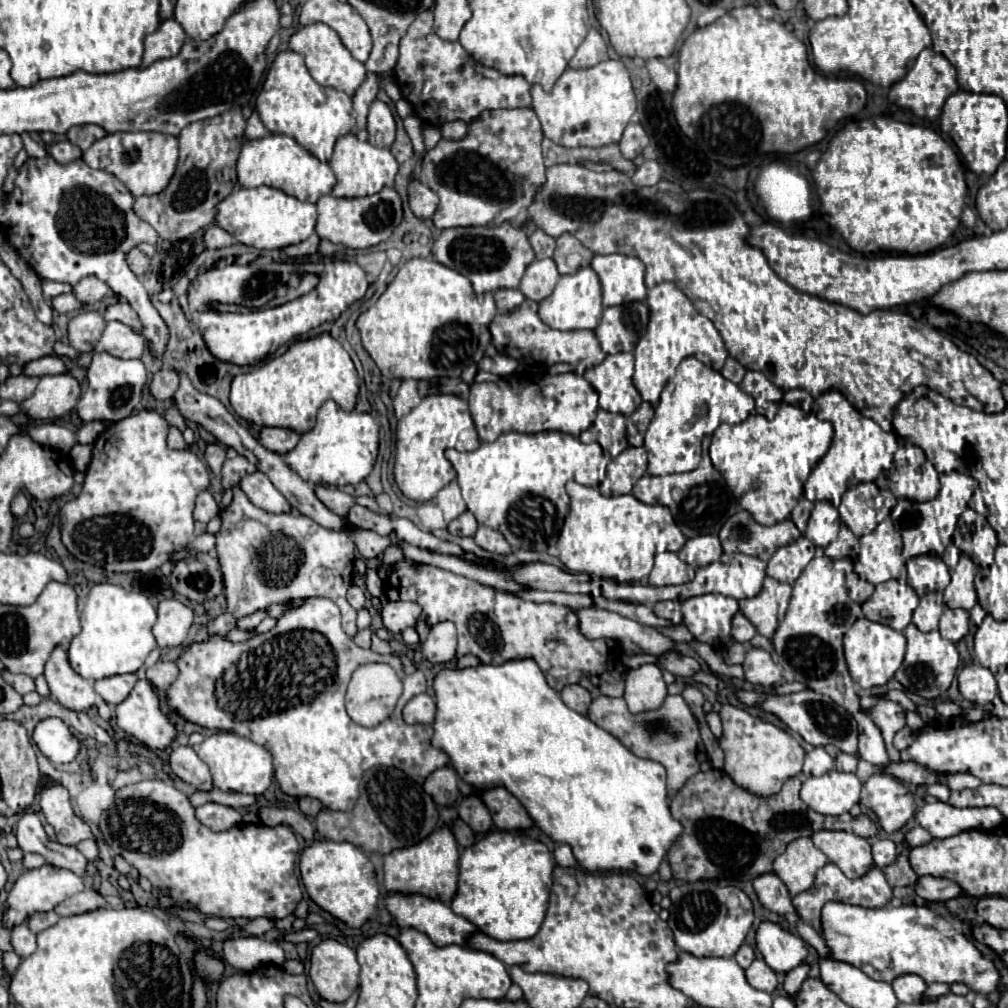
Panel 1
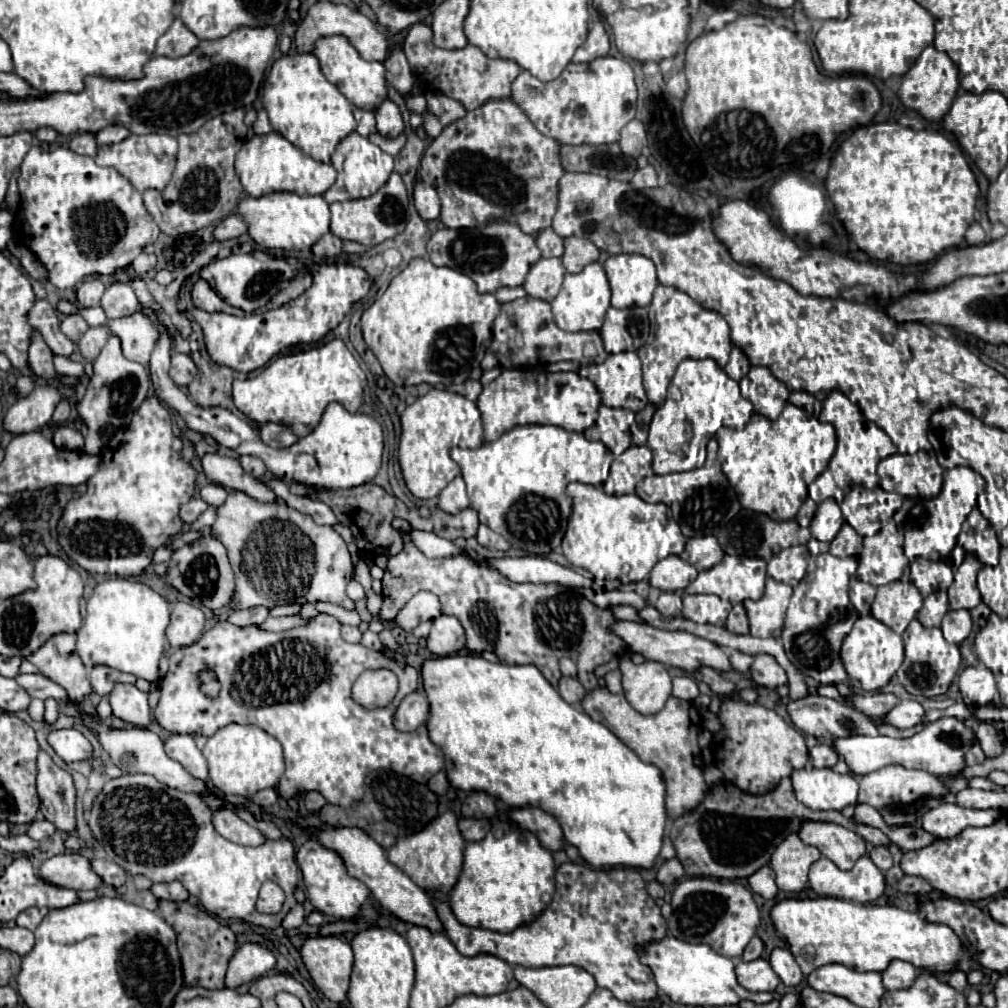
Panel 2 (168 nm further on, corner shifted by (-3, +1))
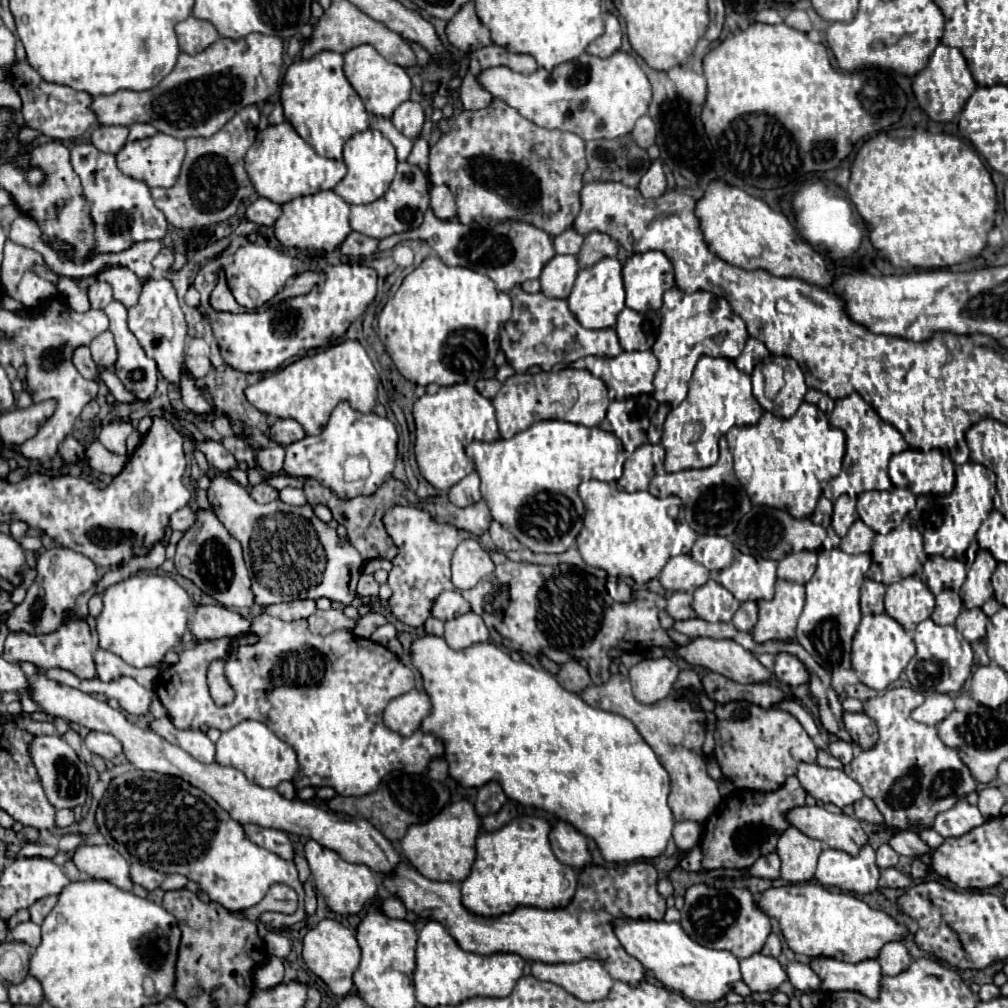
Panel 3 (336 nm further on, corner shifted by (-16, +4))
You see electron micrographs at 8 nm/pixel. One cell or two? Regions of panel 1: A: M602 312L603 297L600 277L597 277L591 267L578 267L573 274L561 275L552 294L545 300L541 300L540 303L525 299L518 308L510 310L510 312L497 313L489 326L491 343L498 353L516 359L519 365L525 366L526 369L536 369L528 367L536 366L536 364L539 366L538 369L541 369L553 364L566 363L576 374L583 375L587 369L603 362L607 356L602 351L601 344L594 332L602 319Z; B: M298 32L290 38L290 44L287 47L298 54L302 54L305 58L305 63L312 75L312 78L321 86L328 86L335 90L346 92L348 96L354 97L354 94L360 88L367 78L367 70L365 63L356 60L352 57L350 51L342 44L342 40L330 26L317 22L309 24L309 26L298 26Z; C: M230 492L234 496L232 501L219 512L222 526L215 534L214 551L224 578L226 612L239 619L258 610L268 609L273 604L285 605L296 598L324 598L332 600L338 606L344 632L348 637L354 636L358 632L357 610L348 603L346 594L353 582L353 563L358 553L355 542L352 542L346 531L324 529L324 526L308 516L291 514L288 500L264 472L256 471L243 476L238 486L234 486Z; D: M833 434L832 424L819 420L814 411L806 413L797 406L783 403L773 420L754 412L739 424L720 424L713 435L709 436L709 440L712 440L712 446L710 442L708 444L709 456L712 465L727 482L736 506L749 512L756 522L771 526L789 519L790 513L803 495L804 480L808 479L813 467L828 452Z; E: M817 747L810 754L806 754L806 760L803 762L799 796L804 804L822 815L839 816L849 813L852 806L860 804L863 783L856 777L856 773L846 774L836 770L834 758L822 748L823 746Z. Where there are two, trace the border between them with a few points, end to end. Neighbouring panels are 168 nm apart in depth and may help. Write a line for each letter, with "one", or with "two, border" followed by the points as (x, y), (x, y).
A: two, border (539, 303), (537, 312), (539, 317), (548, 326), (560, 330), (580, 328), (593, 330)
B: one
C: two, border (237, 486), (254, 505), (271, 512), (289, 512)
D: one
E: two, border (834, 769), (819, 775), (802, 777)

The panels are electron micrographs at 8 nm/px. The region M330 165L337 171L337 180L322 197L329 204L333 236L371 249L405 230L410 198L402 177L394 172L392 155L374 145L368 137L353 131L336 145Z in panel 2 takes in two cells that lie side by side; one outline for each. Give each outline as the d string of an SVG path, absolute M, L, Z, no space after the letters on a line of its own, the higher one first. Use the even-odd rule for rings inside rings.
M353 131L336 145L335 152L330 158L330 165L337 171L337 180L322 196L328 204L367 198L375 194L394 172L394 157L374 145L368 137Z
M393 172L385 185L370 197L329 204L330 232L339 240L354 241L366 249L395 238L407 225L410 198L405 188L402 177Z

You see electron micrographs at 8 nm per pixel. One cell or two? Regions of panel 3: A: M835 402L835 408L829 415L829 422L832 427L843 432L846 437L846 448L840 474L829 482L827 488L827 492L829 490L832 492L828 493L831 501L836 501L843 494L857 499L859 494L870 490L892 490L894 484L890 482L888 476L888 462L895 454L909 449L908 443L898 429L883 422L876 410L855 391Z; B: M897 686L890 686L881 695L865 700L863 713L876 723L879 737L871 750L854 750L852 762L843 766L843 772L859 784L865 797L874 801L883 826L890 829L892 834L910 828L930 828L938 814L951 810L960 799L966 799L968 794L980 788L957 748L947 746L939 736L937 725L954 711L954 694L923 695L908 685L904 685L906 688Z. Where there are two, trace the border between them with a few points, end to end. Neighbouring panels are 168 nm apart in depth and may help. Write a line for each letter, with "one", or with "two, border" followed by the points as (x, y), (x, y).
A: one
B: two, border (925, 695), (922, 703), (911, 715), (917, 721), (936, 725)

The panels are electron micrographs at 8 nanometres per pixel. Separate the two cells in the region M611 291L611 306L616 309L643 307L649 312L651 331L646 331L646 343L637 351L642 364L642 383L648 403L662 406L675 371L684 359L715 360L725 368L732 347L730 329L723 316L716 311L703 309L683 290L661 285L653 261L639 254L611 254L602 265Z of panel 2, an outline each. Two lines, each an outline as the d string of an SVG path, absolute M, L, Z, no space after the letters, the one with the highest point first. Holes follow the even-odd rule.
M611 254L602 266L612 294L611 306L648 308L655 288L660 285L651 259L639 254Z
M661 284L655 288L647 312L651 321L651 331L649 337L646 331L646 343L636 351L642 364L642 383L648 403L662 406L668 393L668 385L684 359L711 359L725 368L734 345L731 344L729 325L719 313L703 309L683 290Z

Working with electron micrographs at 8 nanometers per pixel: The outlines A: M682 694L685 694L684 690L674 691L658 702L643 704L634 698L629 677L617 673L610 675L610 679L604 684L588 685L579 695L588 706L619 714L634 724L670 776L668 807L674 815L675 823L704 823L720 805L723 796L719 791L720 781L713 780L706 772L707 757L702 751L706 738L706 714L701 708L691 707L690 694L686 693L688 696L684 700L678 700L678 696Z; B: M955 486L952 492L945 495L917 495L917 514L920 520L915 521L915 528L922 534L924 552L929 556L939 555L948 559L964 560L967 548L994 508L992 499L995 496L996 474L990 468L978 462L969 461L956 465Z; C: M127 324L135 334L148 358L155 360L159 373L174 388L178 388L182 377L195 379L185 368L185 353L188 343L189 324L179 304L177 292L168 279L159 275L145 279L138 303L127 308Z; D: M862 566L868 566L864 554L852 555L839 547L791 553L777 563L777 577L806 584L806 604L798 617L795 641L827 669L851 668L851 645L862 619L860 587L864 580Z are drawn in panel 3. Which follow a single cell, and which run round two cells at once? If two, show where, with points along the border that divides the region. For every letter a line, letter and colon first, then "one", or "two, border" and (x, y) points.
A: one
B: one
C: one
D: two, border (817, 551), (815, 569), (806, 584)

